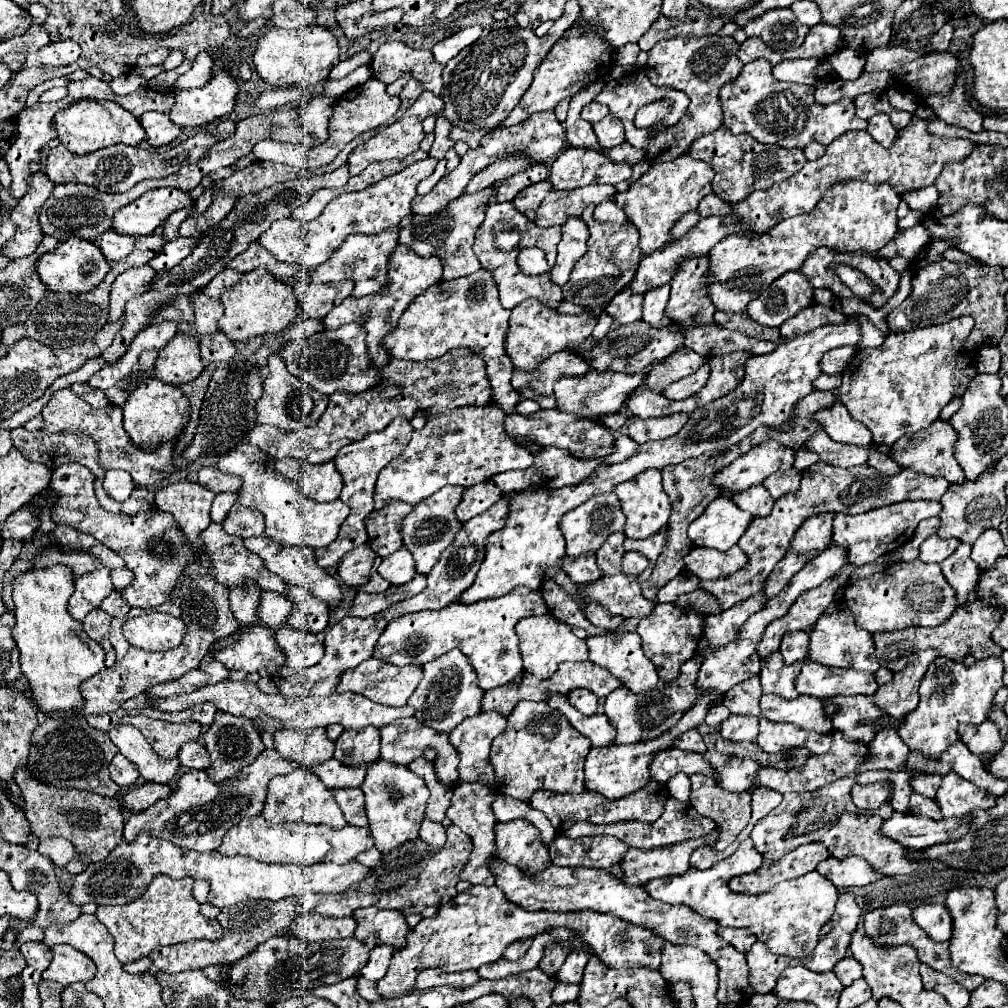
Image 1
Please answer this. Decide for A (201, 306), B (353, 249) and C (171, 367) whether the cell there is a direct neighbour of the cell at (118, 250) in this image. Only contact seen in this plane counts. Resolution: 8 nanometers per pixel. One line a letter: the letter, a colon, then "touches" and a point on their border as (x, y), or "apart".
A: apart
B: apart
C: apart

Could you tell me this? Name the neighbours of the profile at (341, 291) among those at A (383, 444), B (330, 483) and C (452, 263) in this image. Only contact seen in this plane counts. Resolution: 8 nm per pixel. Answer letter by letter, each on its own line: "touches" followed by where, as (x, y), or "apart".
A: apart
B: apart
C: apart

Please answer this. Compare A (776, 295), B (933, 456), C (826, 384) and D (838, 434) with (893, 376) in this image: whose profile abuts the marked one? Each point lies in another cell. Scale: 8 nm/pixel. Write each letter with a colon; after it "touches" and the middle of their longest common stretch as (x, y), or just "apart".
A: apart
B: touches (914, 433)
C: touches (841, 382)
D: touches (856, 419)

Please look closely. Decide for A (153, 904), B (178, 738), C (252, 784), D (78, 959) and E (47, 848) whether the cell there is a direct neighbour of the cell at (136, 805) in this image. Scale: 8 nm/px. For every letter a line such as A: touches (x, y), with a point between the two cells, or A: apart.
A: apart
B: apart
C: touches (154, 803)
D: apart
E: apart

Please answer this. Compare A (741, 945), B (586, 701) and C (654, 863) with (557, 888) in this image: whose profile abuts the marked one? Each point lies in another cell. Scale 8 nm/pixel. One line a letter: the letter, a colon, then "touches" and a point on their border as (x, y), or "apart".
A: touches (728, 943)
B: apart
C: touches (630, 885)

